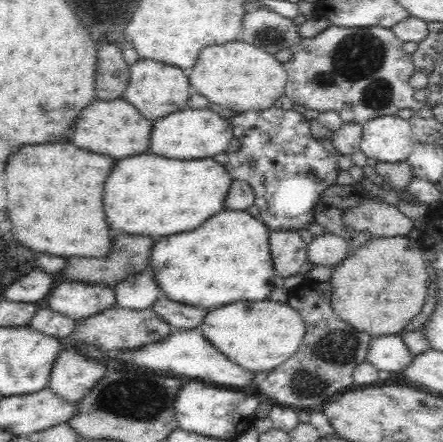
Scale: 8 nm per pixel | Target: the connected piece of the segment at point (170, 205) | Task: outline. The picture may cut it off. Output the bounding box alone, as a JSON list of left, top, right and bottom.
[103,153,231,240]

